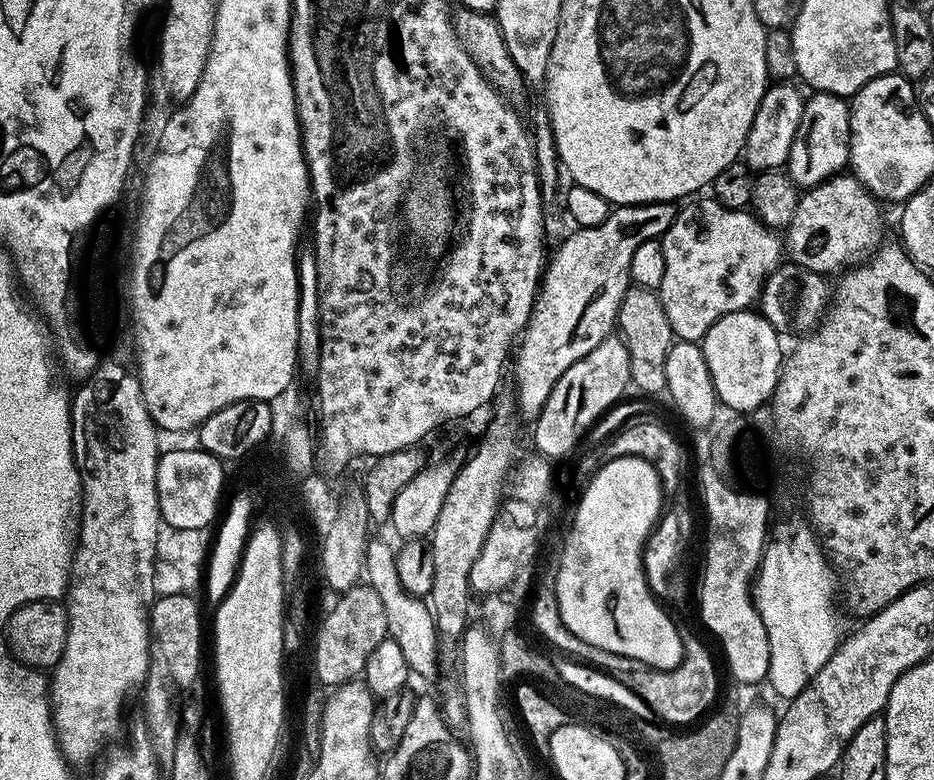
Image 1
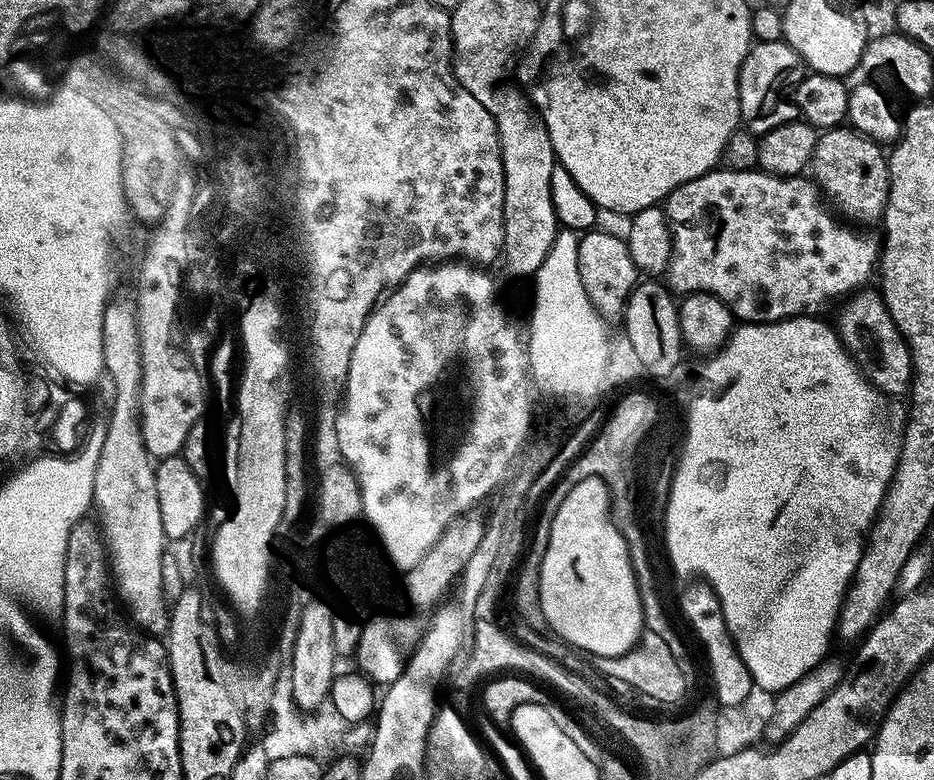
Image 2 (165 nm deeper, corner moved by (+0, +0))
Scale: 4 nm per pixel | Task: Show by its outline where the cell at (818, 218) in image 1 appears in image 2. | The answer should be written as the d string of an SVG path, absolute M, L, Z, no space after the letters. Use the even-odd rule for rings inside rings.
M853 126L829 128L819 137L817 149L814 150L810 165L810 176L821 192L824 193L827 203L841 217L849 216L849 218L844 218L849 221L861 220L864 224L880 224L885 219L892 190L892 179L888 169L888 156L883 150L885 149L880 142L872 140L864 133L860 133Z

